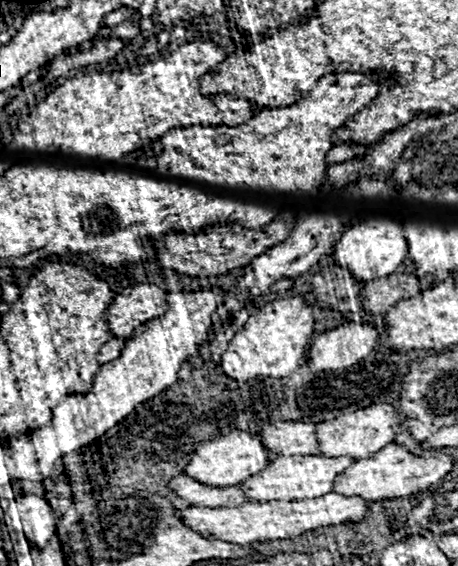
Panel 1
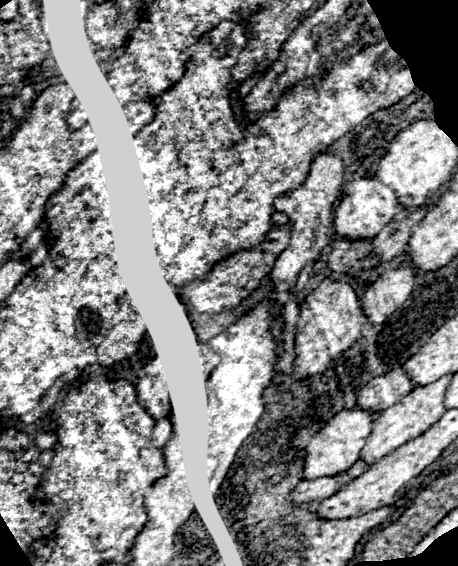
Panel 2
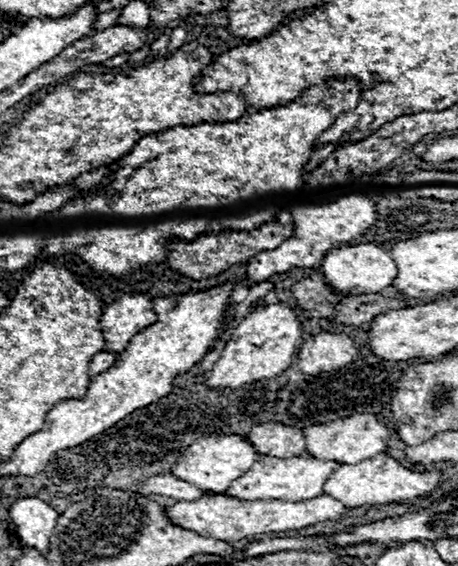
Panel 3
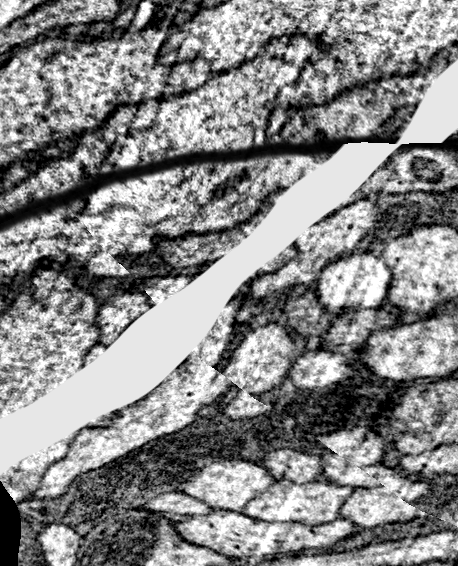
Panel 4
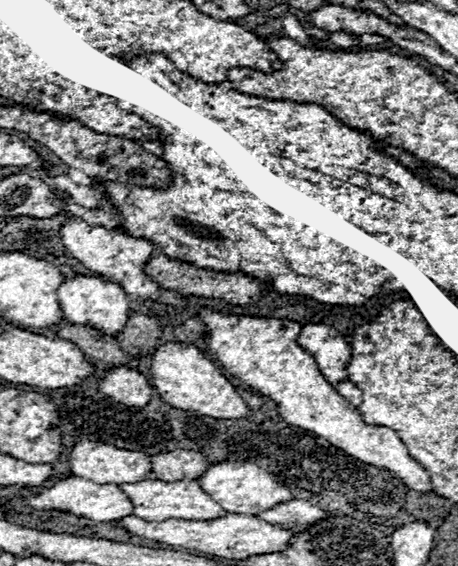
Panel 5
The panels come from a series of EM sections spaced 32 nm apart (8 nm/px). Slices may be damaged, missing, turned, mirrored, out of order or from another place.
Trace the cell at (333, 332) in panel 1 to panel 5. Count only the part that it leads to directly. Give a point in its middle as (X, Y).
(128, 387)

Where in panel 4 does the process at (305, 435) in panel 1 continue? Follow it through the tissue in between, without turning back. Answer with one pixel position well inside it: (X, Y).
(288, 465)

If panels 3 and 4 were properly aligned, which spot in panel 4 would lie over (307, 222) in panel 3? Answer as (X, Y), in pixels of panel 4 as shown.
(306, 243)

